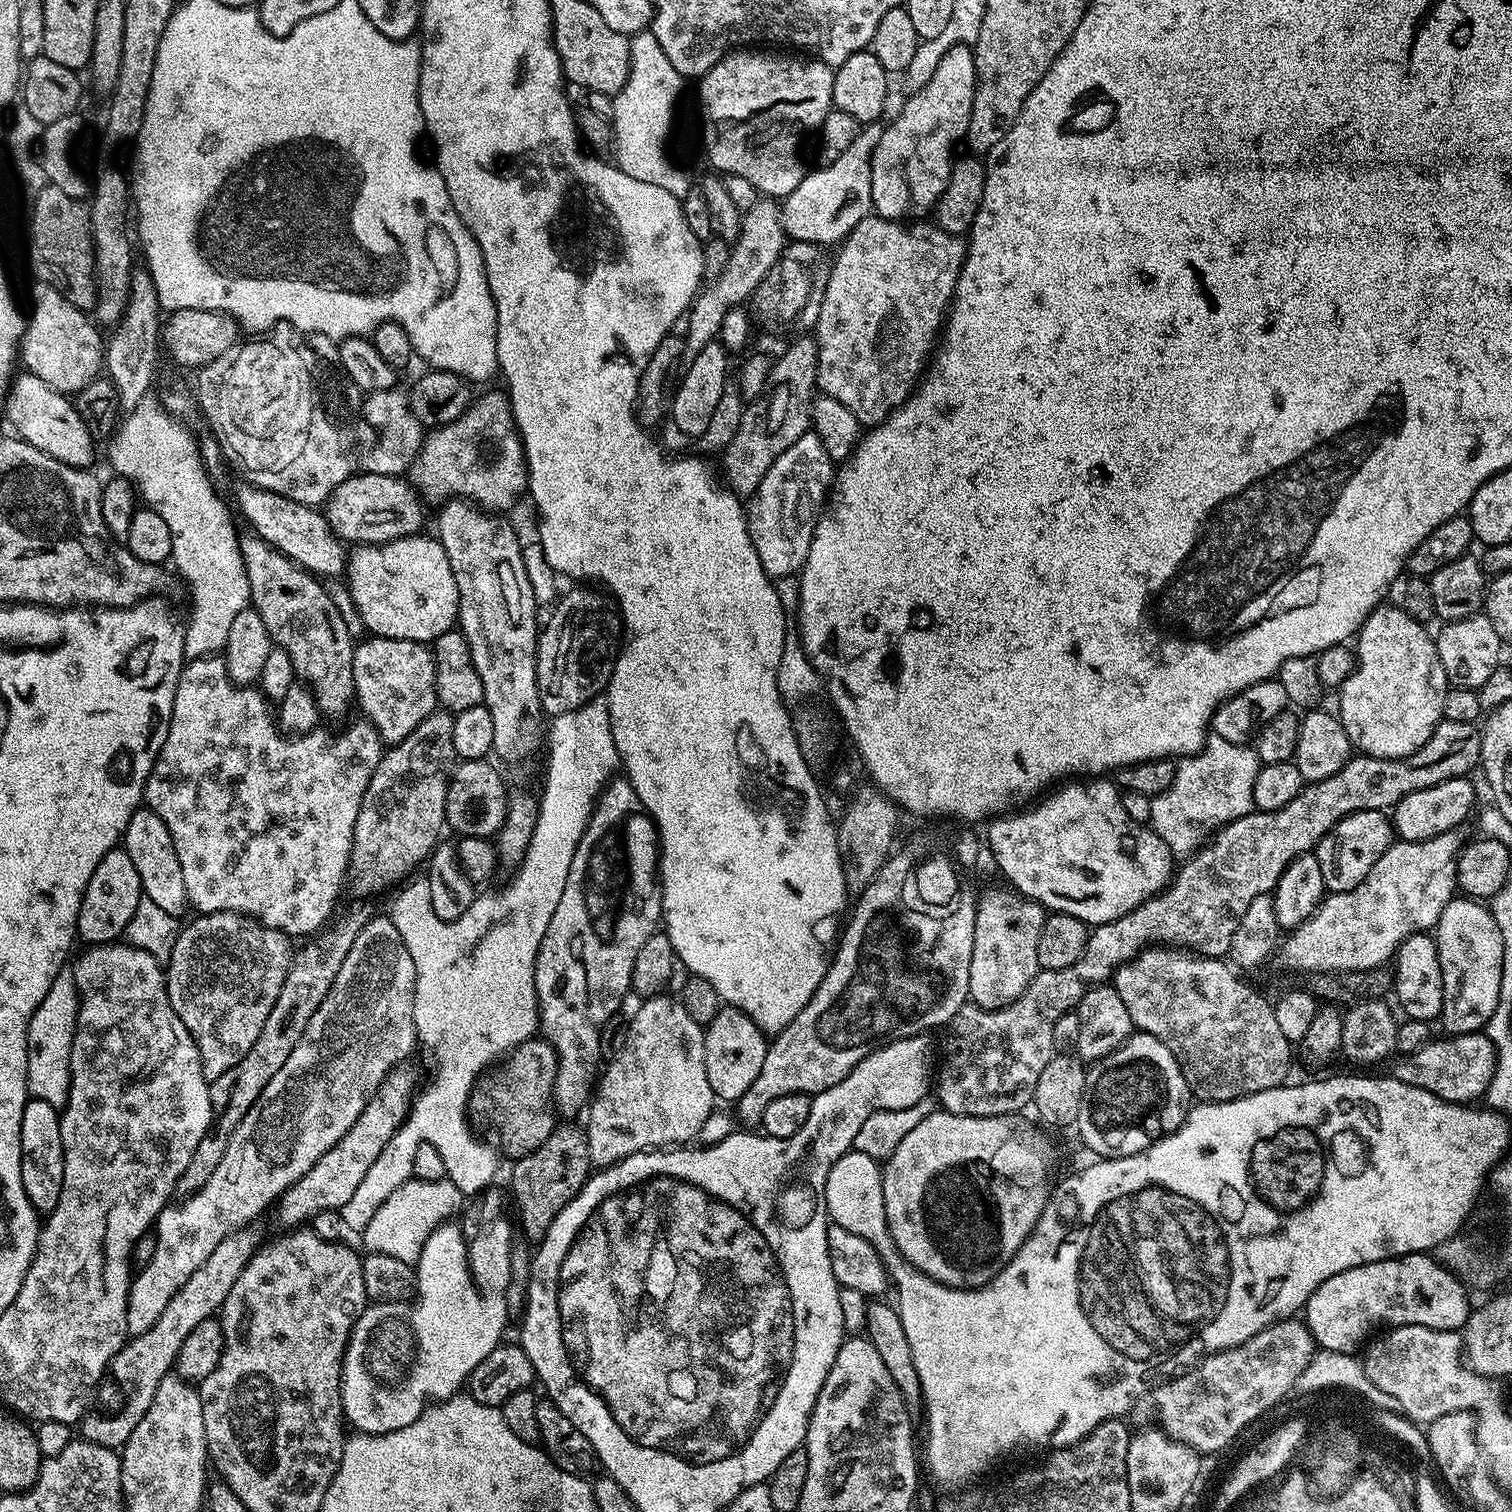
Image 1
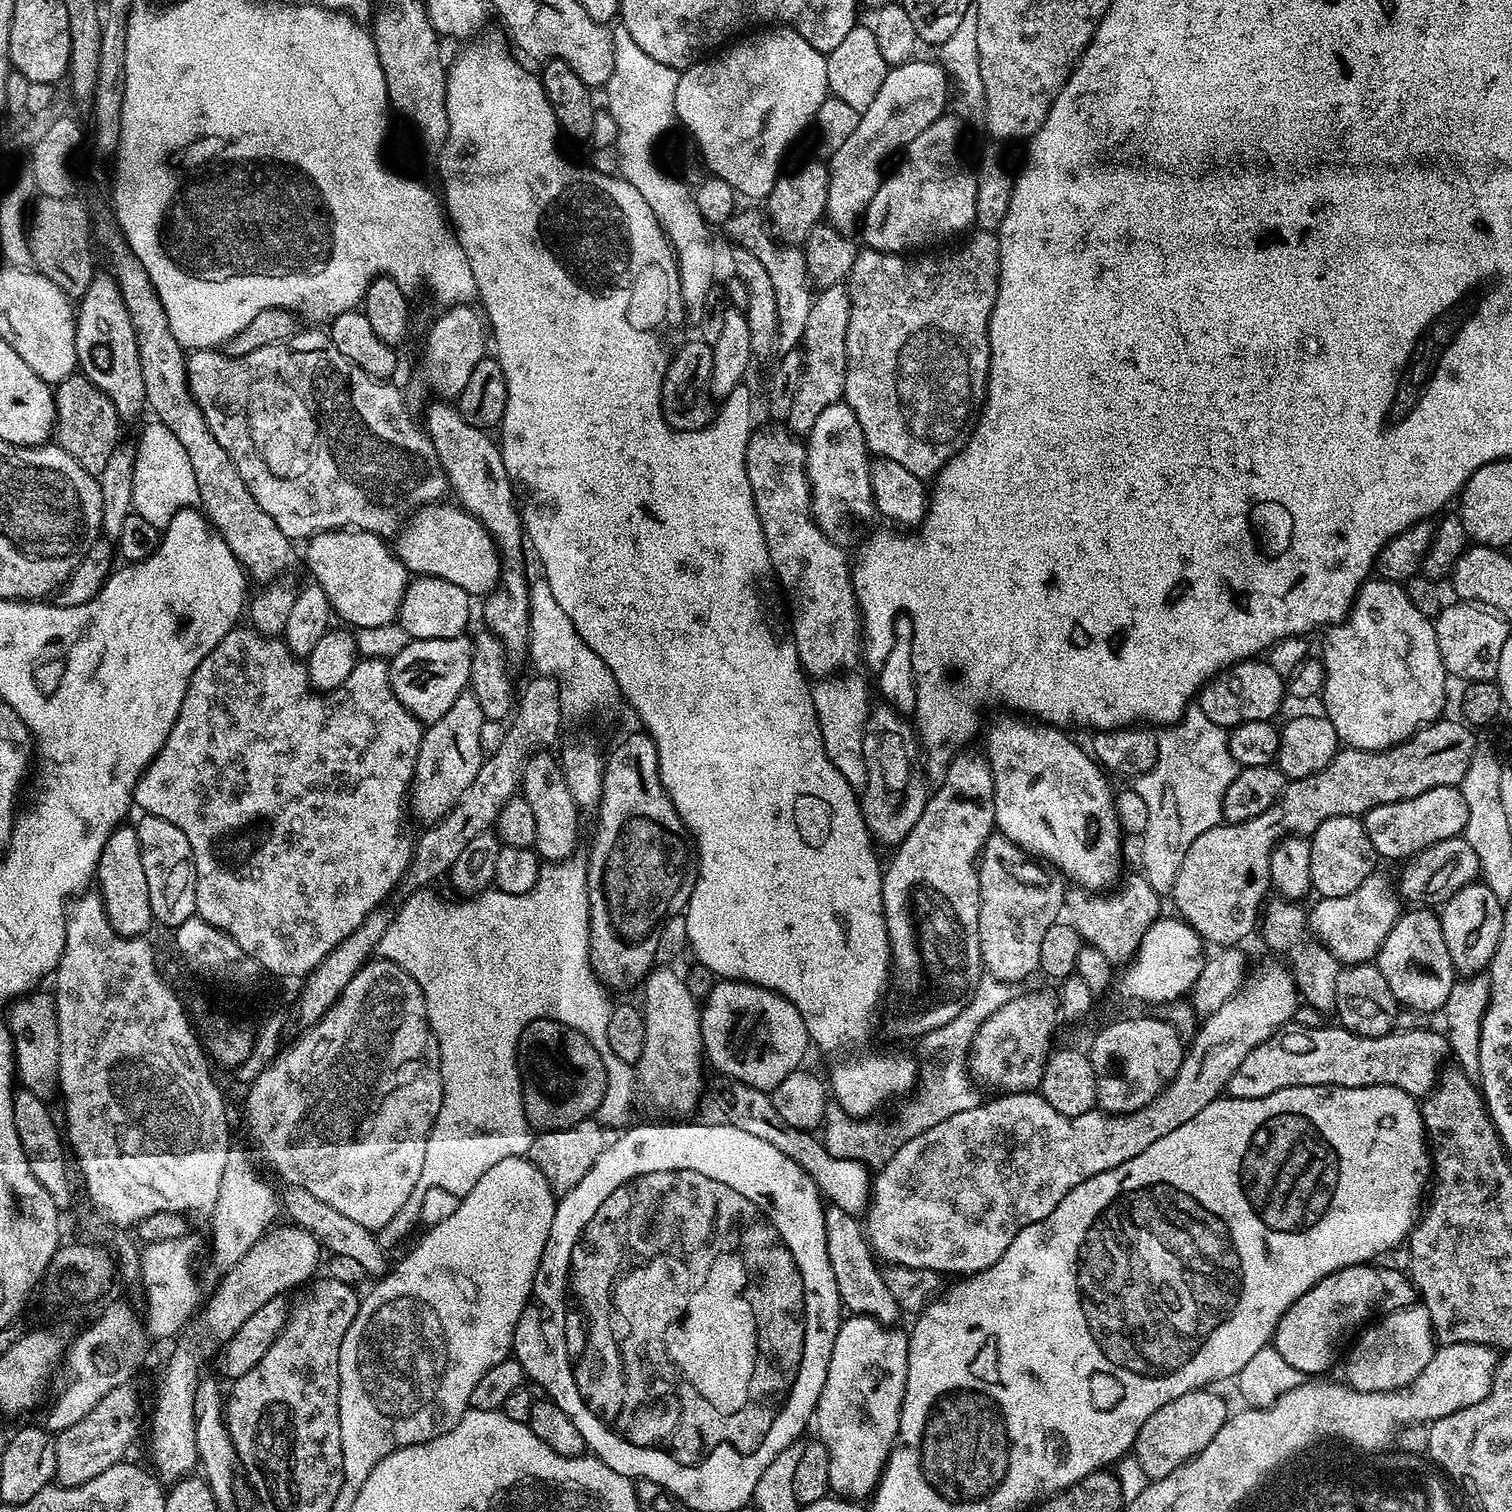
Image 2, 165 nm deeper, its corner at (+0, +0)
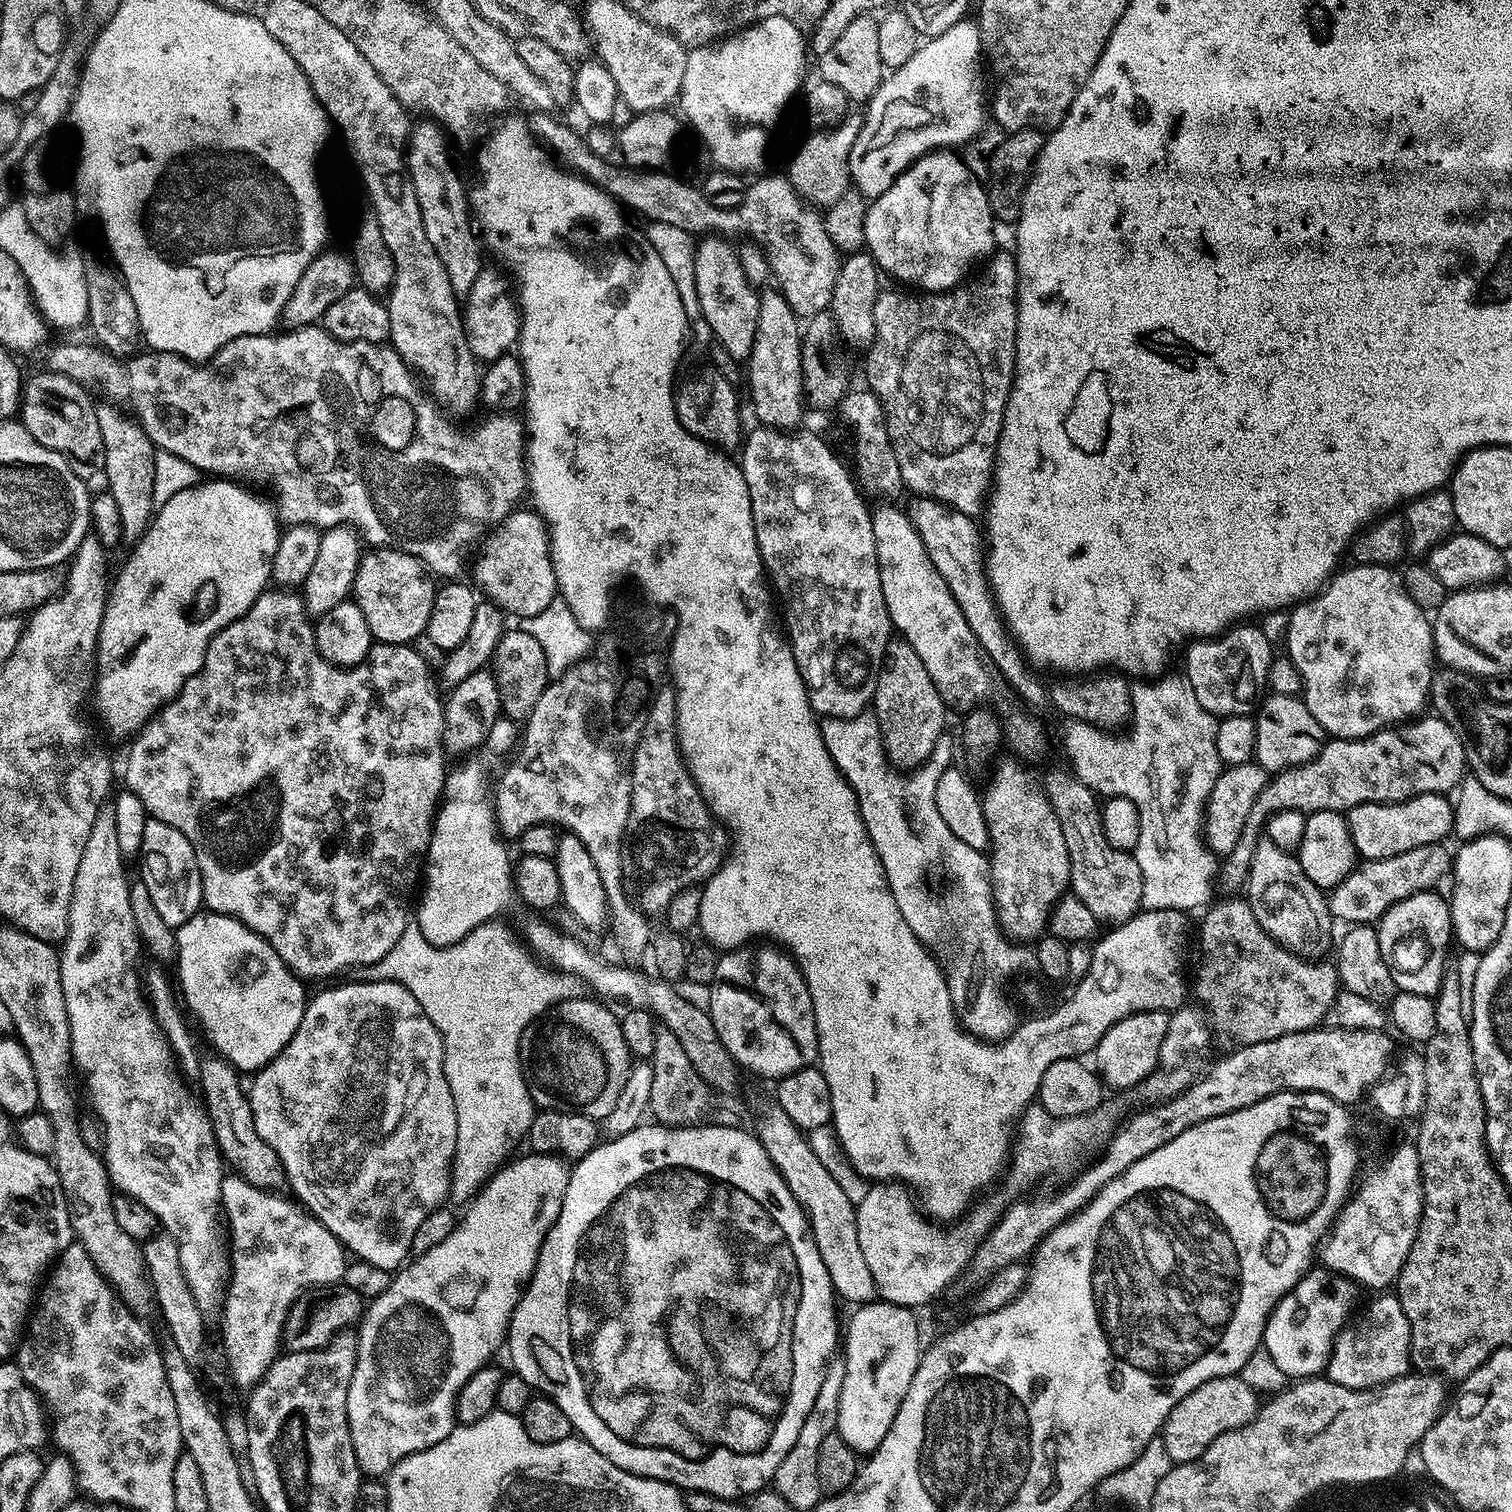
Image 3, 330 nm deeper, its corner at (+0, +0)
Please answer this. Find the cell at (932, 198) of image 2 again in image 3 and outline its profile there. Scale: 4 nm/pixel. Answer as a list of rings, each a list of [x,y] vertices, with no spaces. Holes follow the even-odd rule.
[[[933,150],[920,157],[919,160],[912,163],[907,170],[895,180],[890,186],[890,190],[886,190],[886,194],[875,197],[867,205],[867,220],[865,222],[865,245],[866,251],[876,260],[876,265],[881,273],[893,276],[894,279],[916,286],[918,290],[928,294],[944,294],[950,292],[953,288],[959,287],[963,282],[964,275],[971,270],[972,264],[987,261],[989,257],[997,251],[996,245],[996,228],[994,223],[994,213],[992,211],[992,201],[990,192],[987,187],[974,176],[964,165],[961,157],[952,150]]]

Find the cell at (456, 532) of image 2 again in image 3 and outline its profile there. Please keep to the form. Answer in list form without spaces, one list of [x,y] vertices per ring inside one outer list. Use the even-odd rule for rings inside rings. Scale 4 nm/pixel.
[[[514,510],[483,541],[484,553],[476,560],[475,580],[479,591],[483,595],[485,592],[491,603],[515,618],[542,614],[542,610],[546,610],[546,606],[550,606],[550,602],[558,596],[544,519],[535,510],[520,511]]]

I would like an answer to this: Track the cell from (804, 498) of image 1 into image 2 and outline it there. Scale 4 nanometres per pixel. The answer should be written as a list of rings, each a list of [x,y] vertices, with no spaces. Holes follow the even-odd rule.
[[[846,403],[831,404],[826,406],[826,410],[822,410],[822,414],[818,414],[818,422],[814,422],[814,426],[809,430],[806,437],[806,470],[808,471],[808,482],[812,486],[812,517],[816,520],[816,525],[823,529],[824,532],[835,533],[836,524],[840,524],[844,520],[844,516],[852,515],[856,520],[868,520],[871,516],[877,515],[876,500],[872,496],[872,473],[870,471],[870,453],[868,451],[868,443],[862,434],[862,426],[858,424],[858,418],[854,418],[854,410],[850,410],[850,406]]]

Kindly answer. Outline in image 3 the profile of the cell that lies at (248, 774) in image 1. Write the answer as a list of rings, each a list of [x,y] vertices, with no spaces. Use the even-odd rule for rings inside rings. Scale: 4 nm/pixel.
[[[266,590],[242,618],[214,634],[199,674],[190,677],[180,693],[135,733],[133,740],[136,741],[124,764],[124,784],[138,796],[151,819],[174,826],[174,830],[194,846],[204,895],[203,907],[209,912],[241,920],[274,946],[278,958],[286,962],[289,970],[311,982],[323,976],[336,976],[347,968],[355,970],[378,963],[390,954],[390,946],[402,938],[402,930],[410,923],[408,899],[412,896],[412,887],[415,884],[417,887],[421,879],[428,843],[432,841],[432,826],[444,794],[444,700],[436,693],[433,669],[415,653],[412,644],[373,643],[361,664],[355,668],[341,668],[322,658],[303,595],[296,590],[272,591]]]

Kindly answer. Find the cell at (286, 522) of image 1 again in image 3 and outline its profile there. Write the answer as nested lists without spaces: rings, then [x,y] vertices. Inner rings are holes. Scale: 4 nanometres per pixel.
[[[392,548],[368,551],[361,555],[360,571],[352,585],[351,599],[355,600],[358,610],[362,610],[373,641],[382,644],[412,644],[419,635],[428,631],[437,585],[432,585],[433,577],[428,569],[405,552]]]

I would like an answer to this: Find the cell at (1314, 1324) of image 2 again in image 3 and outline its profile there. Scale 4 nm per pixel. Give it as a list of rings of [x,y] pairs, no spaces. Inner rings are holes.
[[[1313,1266],[1292,1291],[1276,1303],[1268,1325],[1264,1327],[1262,1347],[1288,1378],[1316,1378],[1327,1369],[1332,1344],[1340,1329],[1349,1323],[1351,1316],[1348,1315],[1356,1304],[1356,1291],[1356,1281],[1340,1276],[1329,1268]]]

